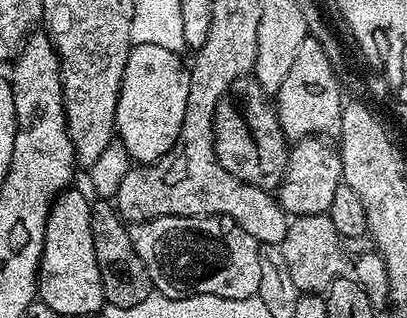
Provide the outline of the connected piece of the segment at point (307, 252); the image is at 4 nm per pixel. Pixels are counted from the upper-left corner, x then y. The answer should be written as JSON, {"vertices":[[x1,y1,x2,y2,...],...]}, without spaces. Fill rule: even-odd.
{"vertices":[[302,215,293,218,286,229,286,237,278,244,282,257,286,257,286,269,290,269,290,281,301,293,324,293,334,281,345,278,350,259,344,256,345,244,340,238,334,221,327,215]]}

